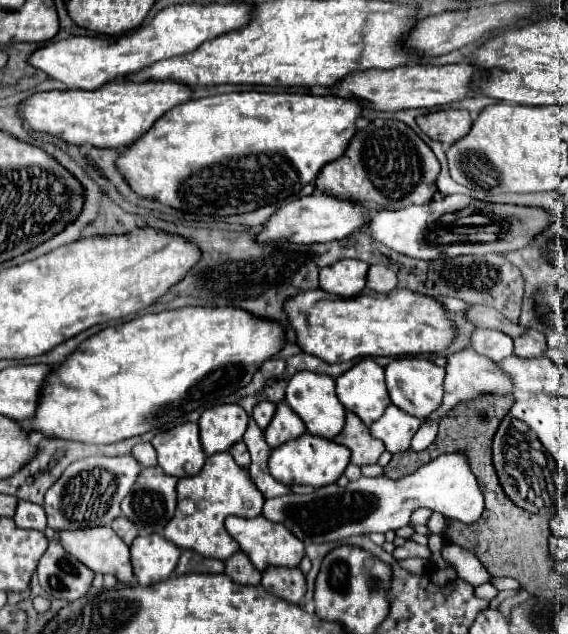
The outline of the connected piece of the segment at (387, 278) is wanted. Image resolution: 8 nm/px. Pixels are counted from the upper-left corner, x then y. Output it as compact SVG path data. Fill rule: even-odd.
M369 266L367 286L375 292L391 292L397 286L397 274L387 266Z

